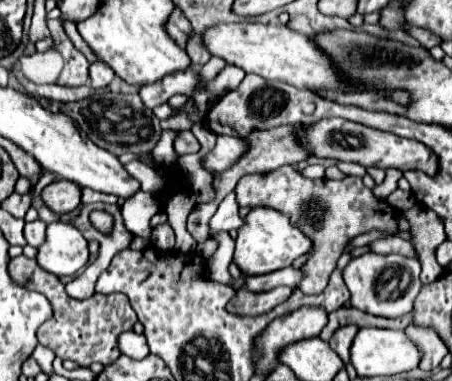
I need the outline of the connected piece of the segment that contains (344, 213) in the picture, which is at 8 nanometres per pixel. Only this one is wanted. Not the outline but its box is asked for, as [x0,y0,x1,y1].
[235,166,399,294]

